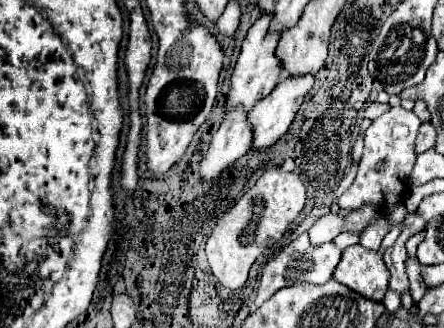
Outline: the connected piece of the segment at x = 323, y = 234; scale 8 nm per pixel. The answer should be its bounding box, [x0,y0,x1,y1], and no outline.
[309,214,343,244]

